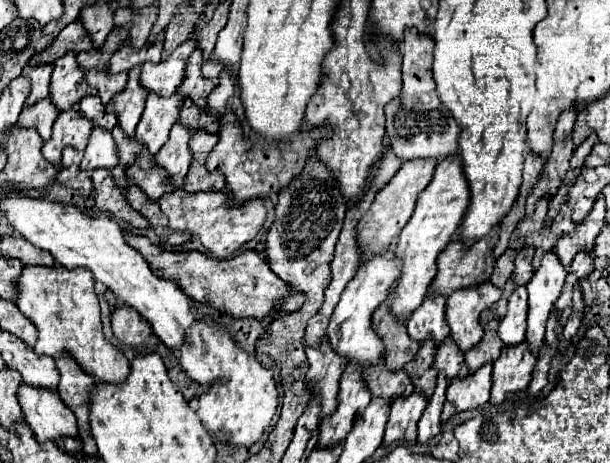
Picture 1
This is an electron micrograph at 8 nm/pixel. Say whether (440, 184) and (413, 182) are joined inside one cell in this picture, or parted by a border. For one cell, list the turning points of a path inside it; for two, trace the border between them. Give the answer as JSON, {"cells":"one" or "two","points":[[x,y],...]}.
{"cells":"two","points":[[394,245],[403,227],[412,217],[419,193],[429,185],[430,180],[433,178],[433,173],[439,159]]}

